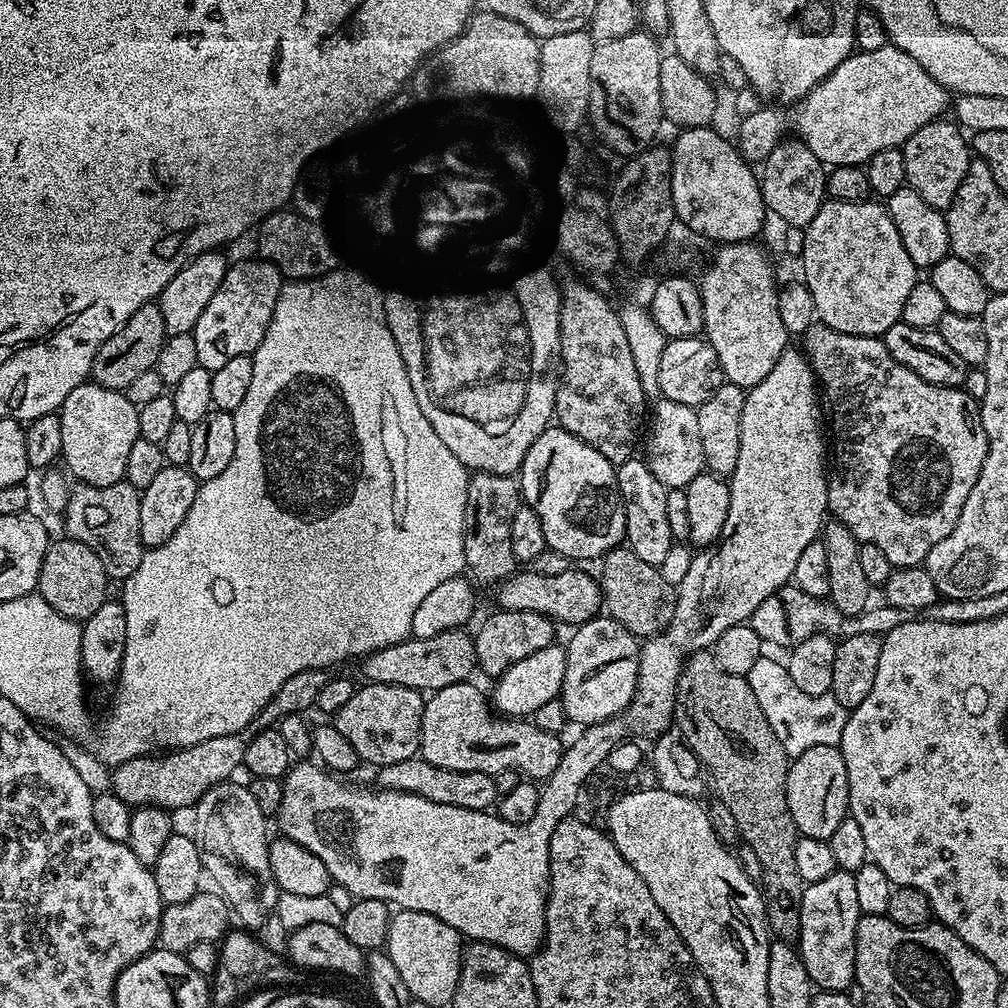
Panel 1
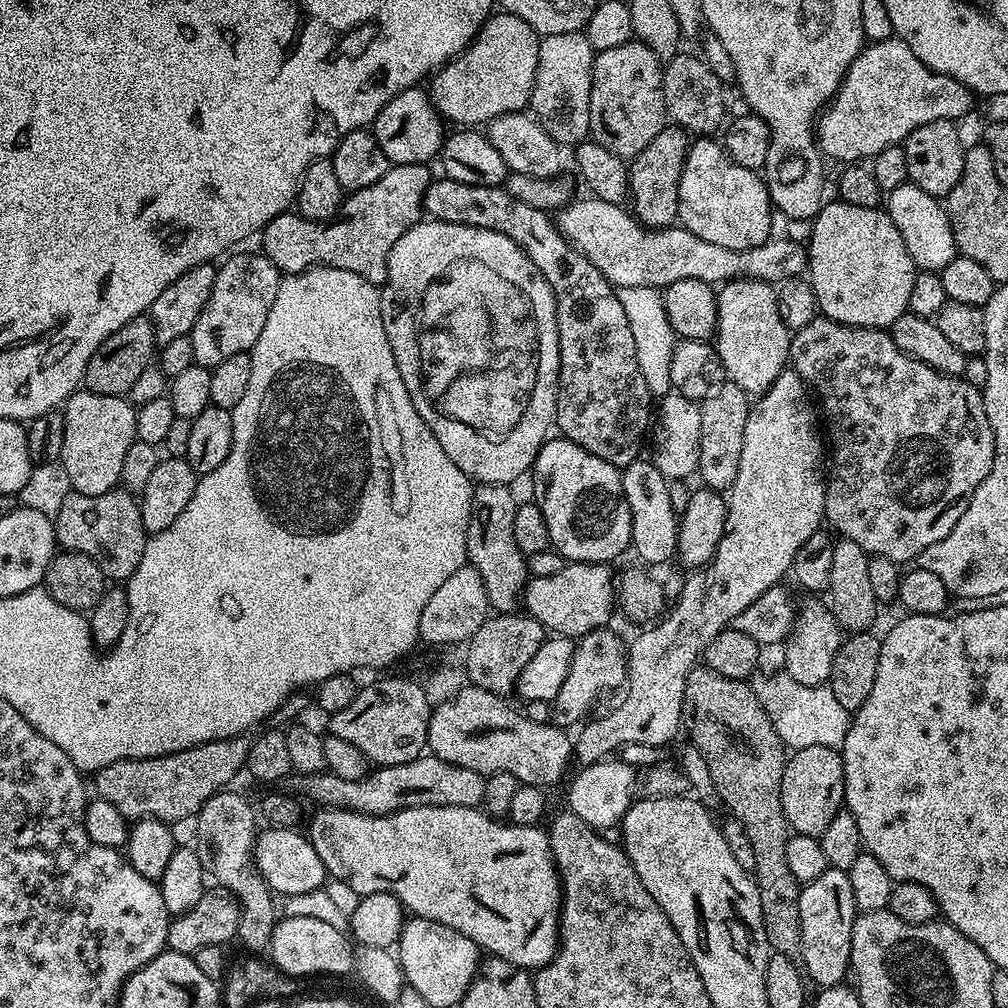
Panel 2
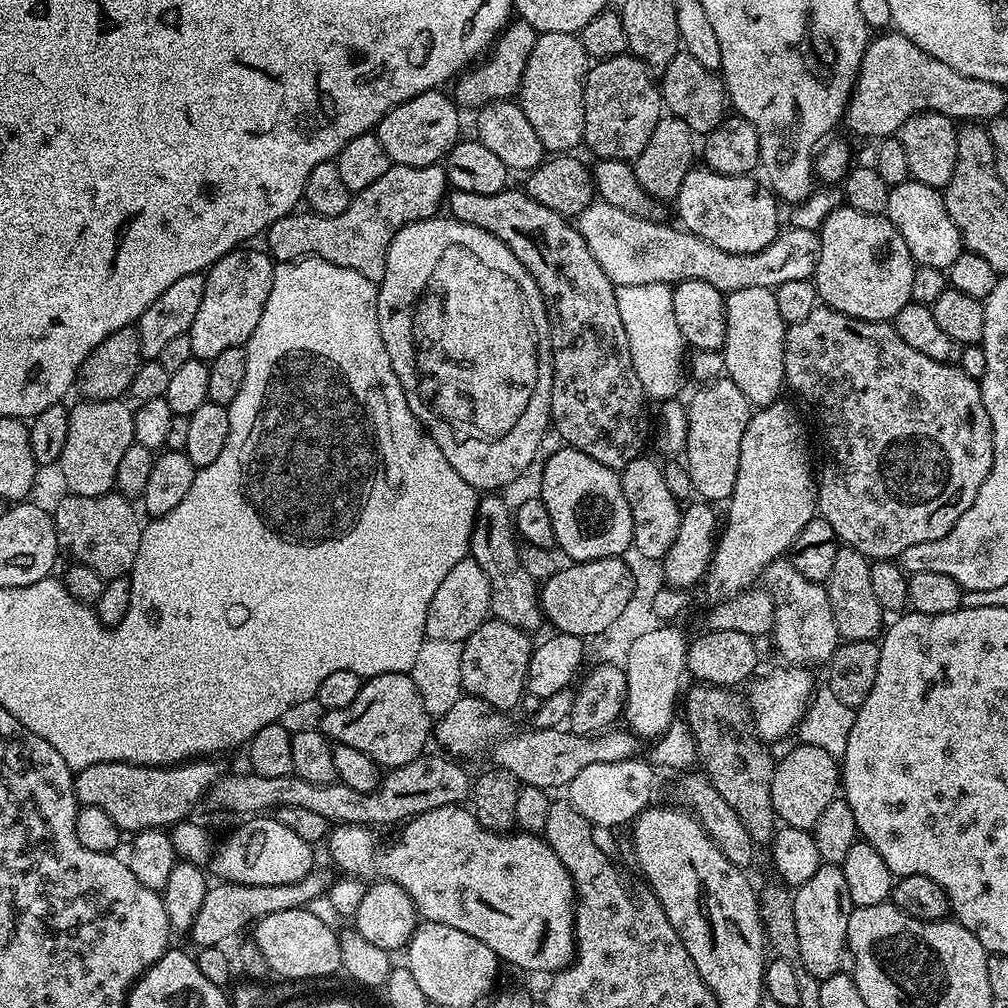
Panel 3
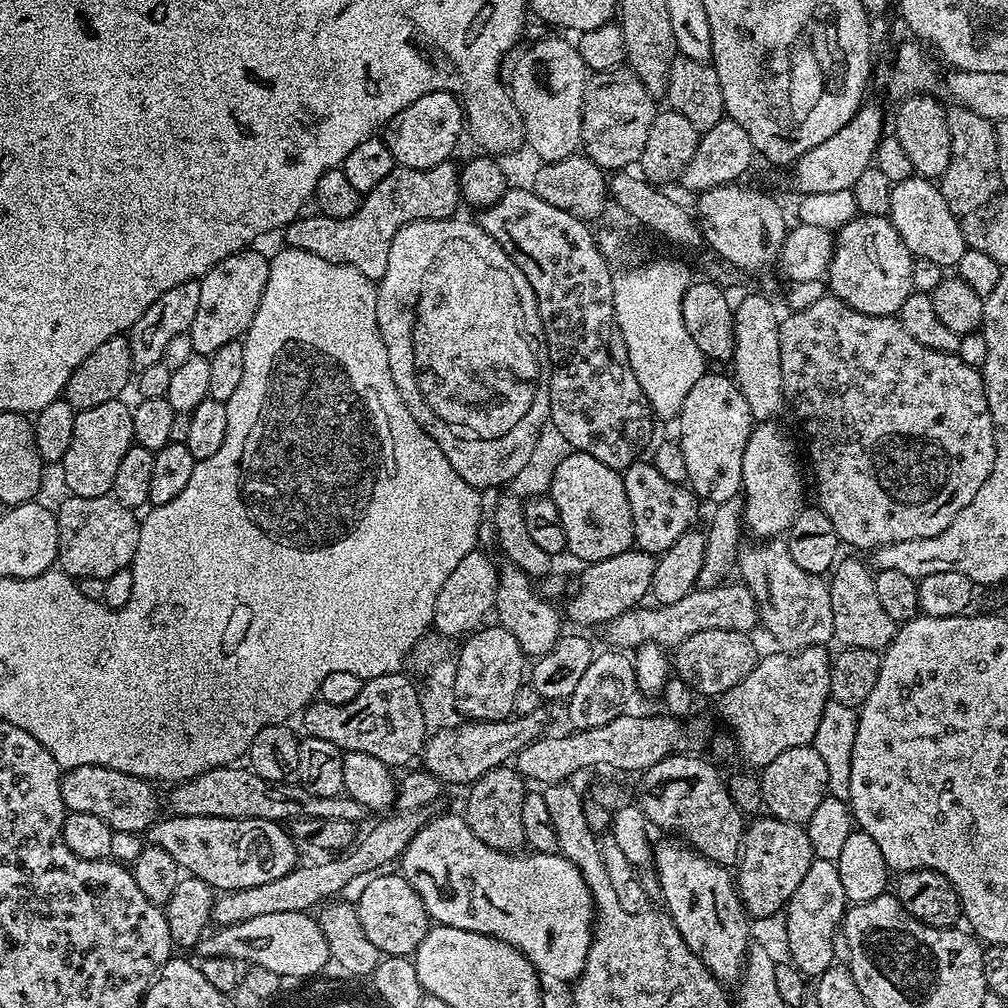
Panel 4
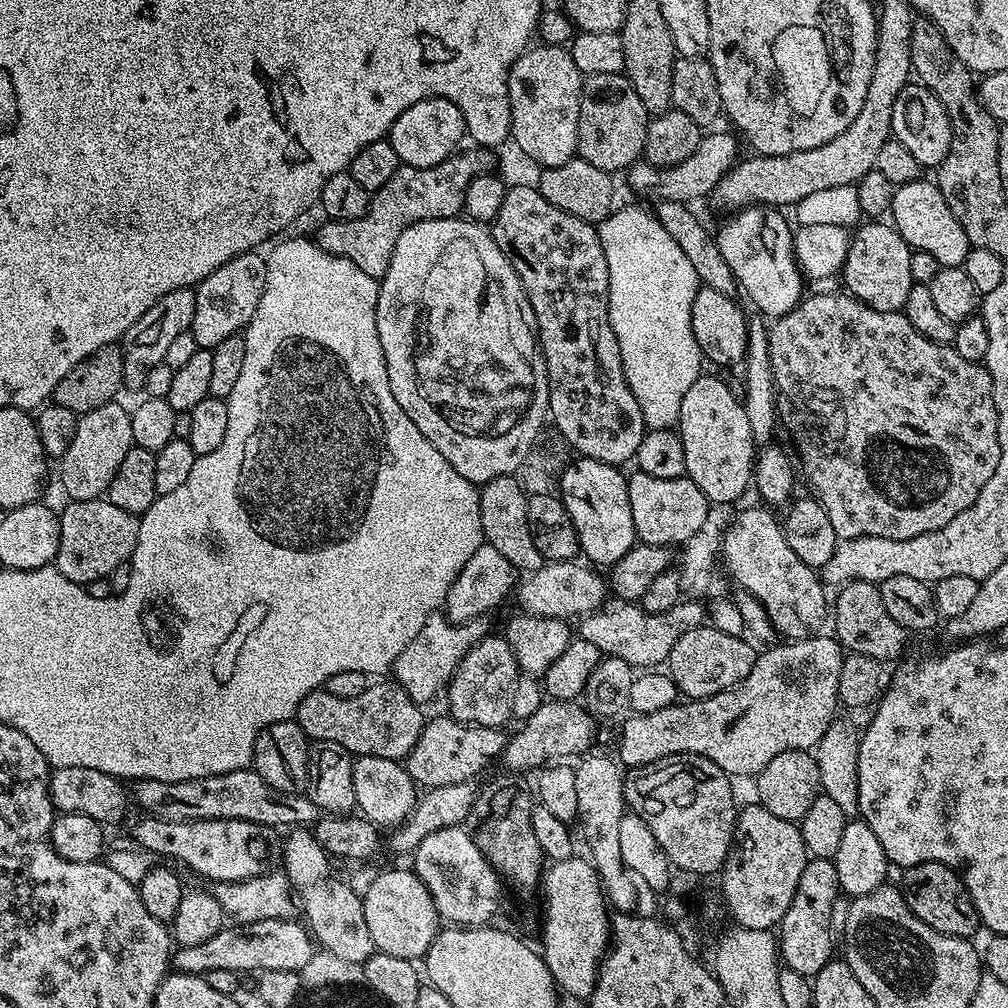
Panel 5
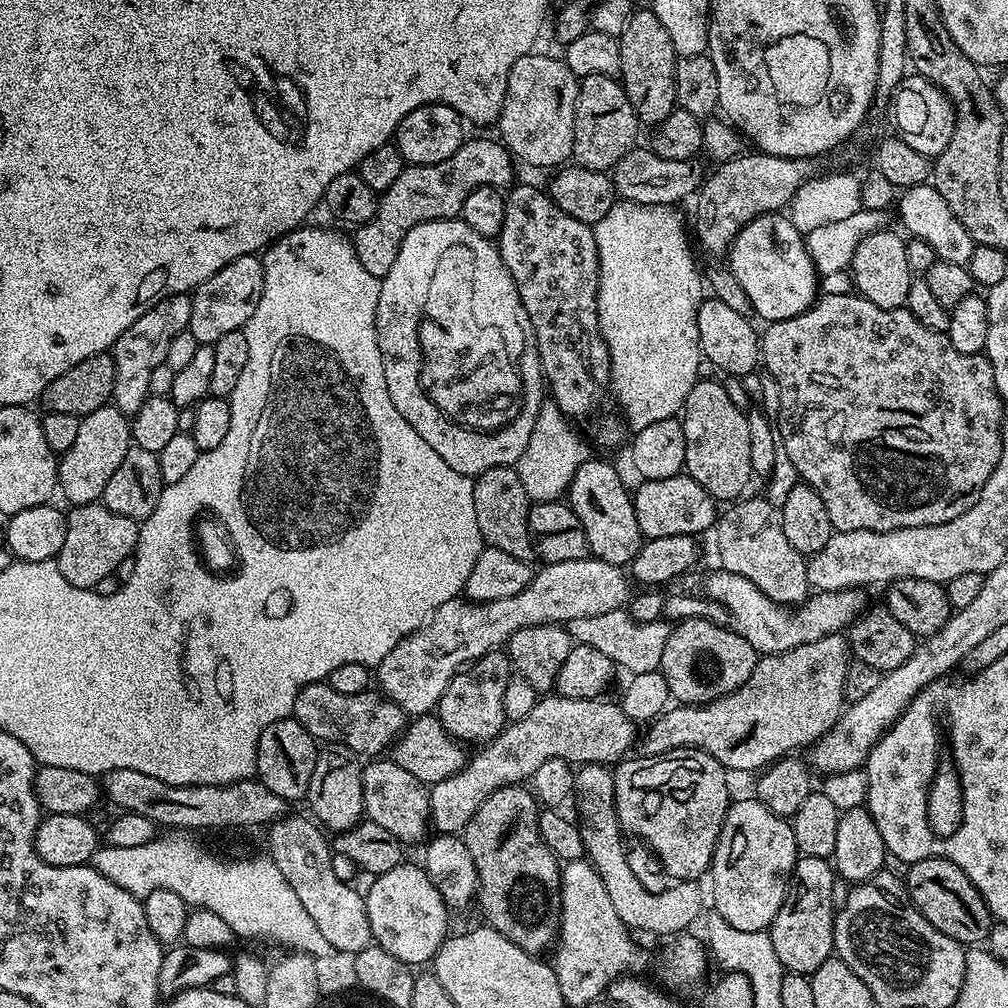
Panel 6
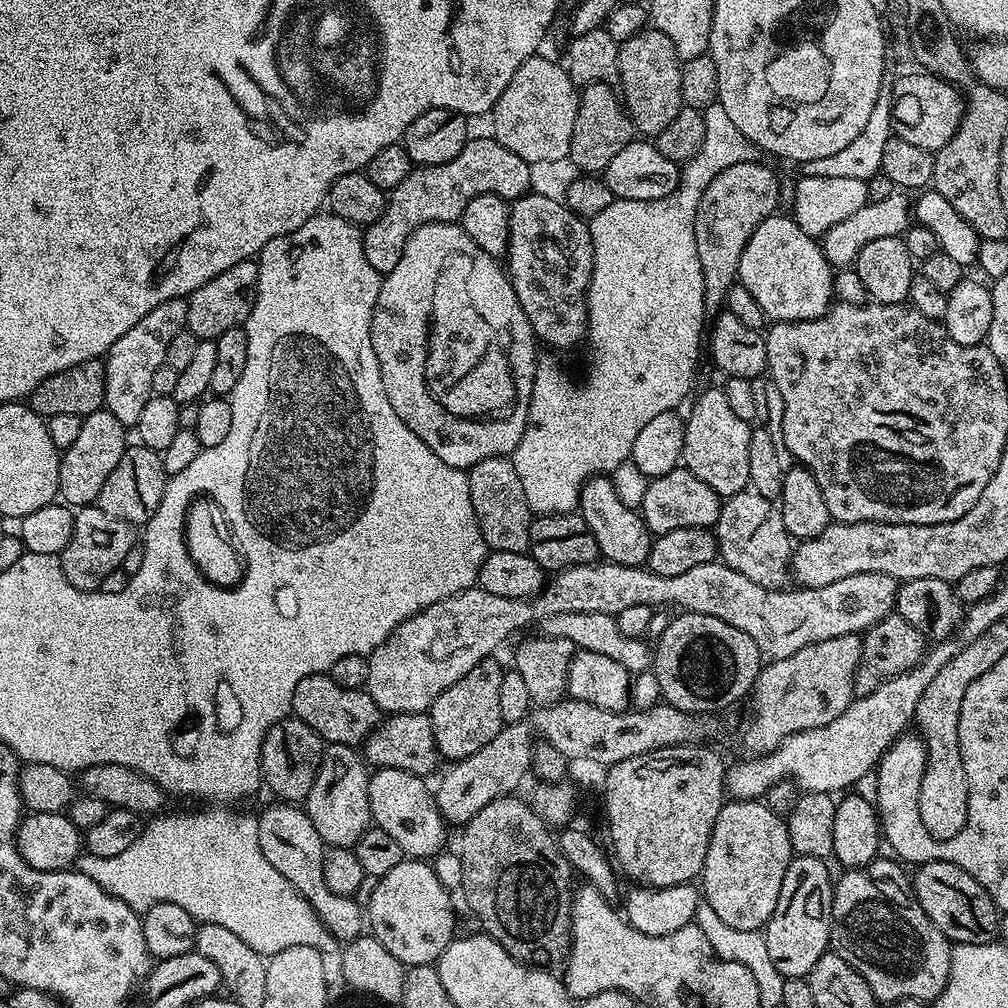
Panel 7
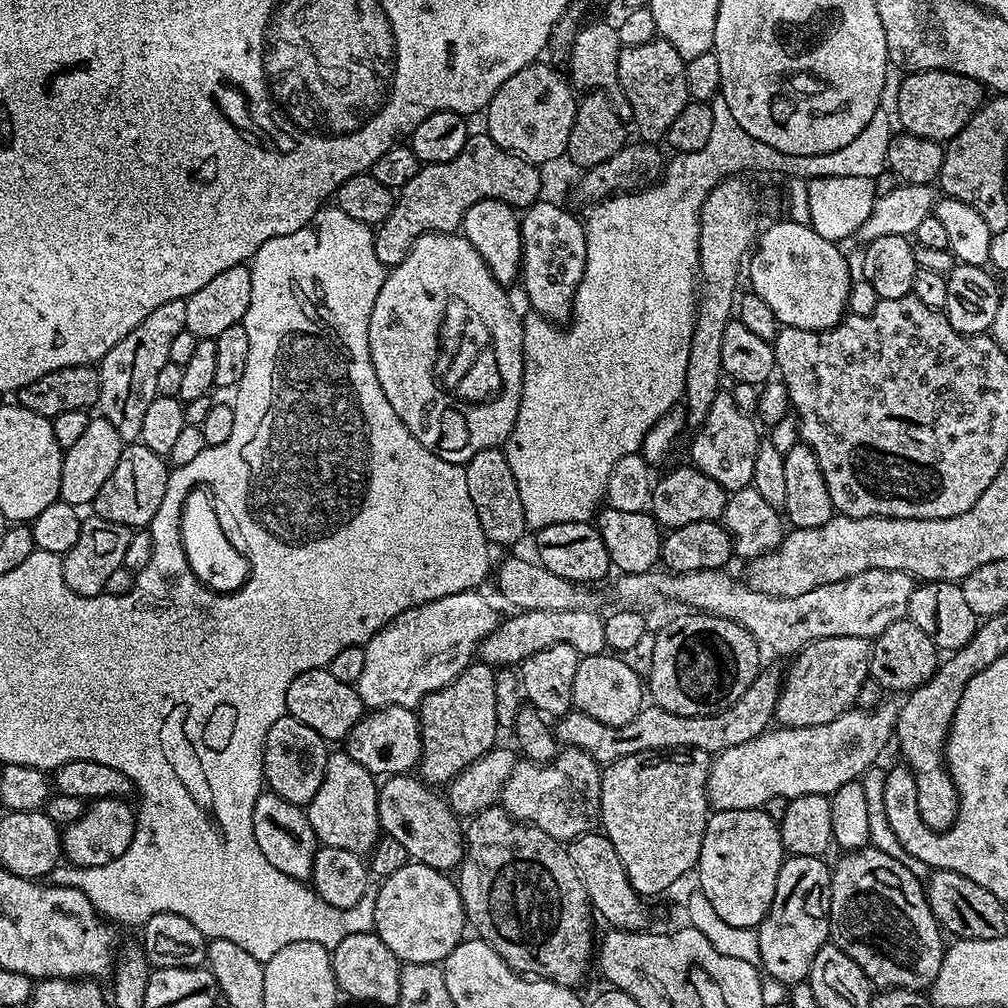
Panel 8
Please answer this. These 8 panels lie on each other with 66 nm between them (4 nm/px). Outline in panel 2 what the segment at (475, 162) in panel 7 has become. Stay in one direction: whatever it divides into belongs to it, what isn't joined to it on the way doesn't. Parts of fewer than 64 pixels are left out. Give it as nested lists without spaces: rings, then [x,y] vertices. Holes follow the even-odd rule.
[[[428,164],[391,165],[388,172],[382,174],[382,178],[378,178],[378,182],[374,182],[374,186],[366,186],[366,190],[358,190],[345,195],[339,212],[327,222],[308,220],[292,210],[283,212],[262,230],[262,237],[264,236],[263,255],[271,258],[274,266],[284,274],[305,272],[313,266],[323,266],[338,270],[350,270],[354,274],[366,278],[366,282],[383,286],[388,277],[388,255],[390,250],[394,250],[394,242],[398,242],[398,238],[402,238],[402,234],[406,234],[406,230],[421,223],[424,195],[427,194],[434,179],[434,173],[430,169]]]

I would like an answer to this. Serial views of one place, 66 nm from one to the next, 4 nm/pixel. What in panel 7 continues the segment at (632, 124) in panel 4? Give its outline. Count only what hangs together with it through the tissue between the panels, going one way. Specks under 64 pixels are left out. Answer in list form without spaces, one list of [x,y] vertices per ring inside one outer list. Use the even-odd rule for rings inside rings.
[[[585,84],[578,92],[578,114],[574,118],[574,138],[570,138],[568,158],[584,174],[603,173],[622,146],[634,139],[632,119],[617,89],[610,84]]]

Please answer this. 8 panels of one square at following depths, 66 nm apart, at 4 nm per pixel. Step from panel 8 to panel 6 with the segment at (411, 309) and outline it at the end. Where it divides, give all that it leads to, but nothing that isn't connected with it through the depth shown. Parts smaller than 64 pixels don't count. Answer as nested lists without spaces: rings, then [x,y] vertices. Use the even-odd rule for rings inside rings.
[[[459,218],[451,222],[431,220],[425,224],[414,226],[406,238],[402,238],[402,246],[398,250],[398,258],[394,258],[394,266],[383,276],[378,294],[378,310],[376,311],[376,337],[378,350],[382,354],[382,366],[386,374],[386,390],[390,390],[390,402],[394,402],[394,410],[422,438],[442,454],[442,459],[454,466],[458,474],[478,477],[491,468],[506,468],[515,465],[526,450],[526,442],[530,442],[530,434],[534,434],[534,422],[538,418],[538,410],[546,402],[546,381],[544,371],[540,368],[540,355],[536,349],[536,336],[532,333],[530,318],[520,301],[518,290],[514,286],[514,278],[510,278],[510,270],[500,257],[500,249],[489,237],[478,234],[465,220]]]

